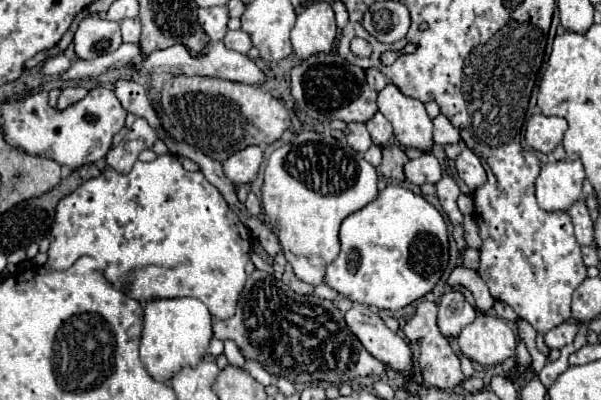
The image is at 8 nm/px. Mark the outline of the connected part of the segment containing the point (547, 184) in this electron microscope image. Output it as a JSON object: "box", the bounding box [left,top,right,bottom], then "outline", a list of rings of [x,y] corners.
{"box":[537,160,585,212],"outline":[[[579,160],[549,162],[537,178],[537,202],[547,212],[567,212],[581,198],[585,170]]]}

